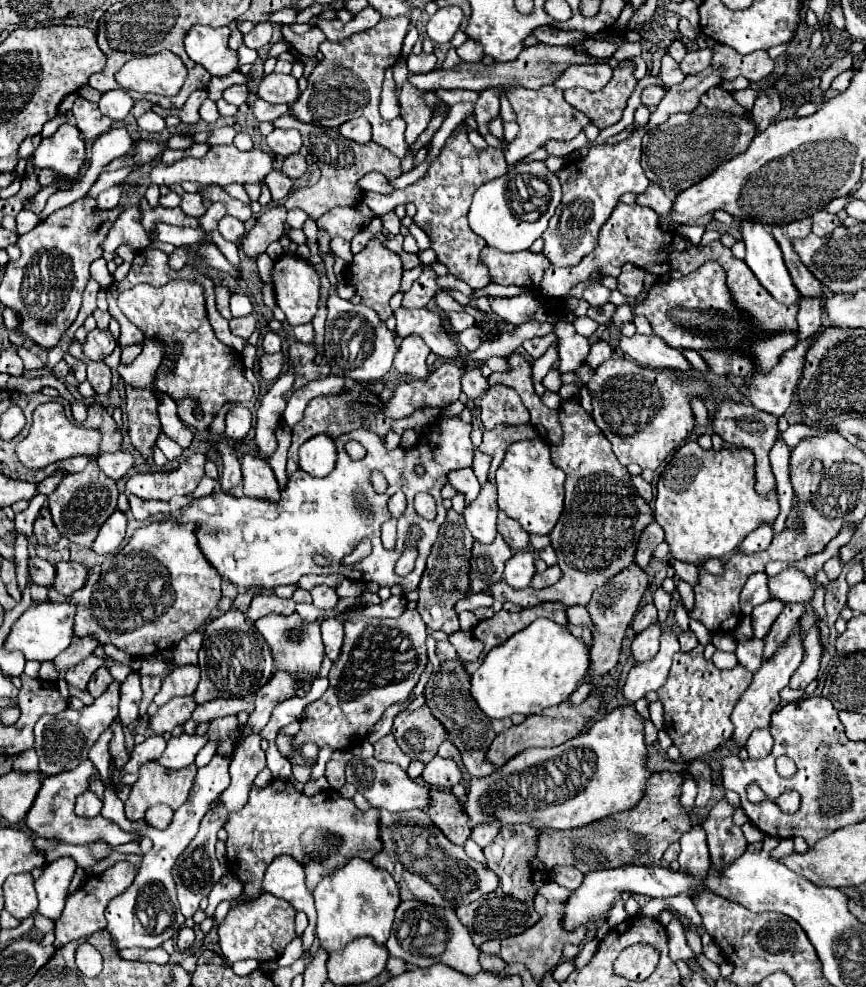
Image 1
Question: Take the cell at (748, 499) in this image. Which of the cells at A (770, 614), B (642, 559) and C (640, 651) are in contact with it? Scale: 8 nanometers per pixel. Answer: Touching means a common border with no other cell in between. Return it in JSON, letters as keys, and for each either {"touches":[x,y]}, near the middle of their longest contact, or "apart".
{"A":"apart","B":{"touches":[660,528]},"C":"apart"}

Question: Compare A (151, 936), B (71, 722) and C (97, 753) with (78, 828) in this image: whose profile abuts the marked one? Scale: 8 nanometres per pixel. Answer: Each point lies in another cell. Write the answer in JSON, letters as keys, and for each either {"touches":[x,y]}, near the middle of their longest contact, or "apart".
{"A":{"touches":[118,825]},"B":{"touches":[65,771]},"C":{"touches":[93,764]}}

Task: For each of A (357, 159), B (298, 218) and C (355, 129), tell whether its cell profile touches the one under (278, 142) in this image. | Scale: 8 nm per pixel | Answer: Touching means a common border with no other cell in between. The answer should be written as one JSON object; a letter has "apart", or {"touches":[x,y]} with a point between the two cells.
{"A":{"touches":[302,138]},"B":"apart","C":"apart"}

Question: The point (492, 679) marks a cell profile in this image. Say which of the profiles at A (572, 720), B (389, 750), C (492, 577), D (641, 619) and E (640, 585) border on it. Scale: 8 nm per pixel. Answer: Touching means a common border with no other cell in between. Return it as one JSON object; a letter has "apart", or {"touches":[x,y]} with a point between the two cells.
{"A":{"touches":[546,707]},"B":"apart","C":"apart","D":"apart","E":{"touches":[589,663]}}

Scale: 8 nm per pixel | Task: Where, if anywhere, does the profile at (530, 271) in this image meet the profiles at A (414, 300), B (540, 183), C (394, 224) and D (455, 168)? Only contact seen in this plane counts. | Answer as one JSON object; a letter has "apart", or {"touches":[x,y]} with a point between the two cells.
{"A":"apart","B":{"touches":[505,252]},"C":"apart","D":{"touches":[484,264]}}

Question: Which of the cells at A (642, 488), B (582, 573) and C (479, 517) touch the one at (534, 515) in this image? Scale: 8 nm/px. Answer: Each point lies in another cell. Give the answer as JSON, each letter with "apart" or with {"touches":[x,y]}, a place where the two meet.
{"A":"apart","B":{"touches":[563,487]},"C":{"touches":[497,498]}}

